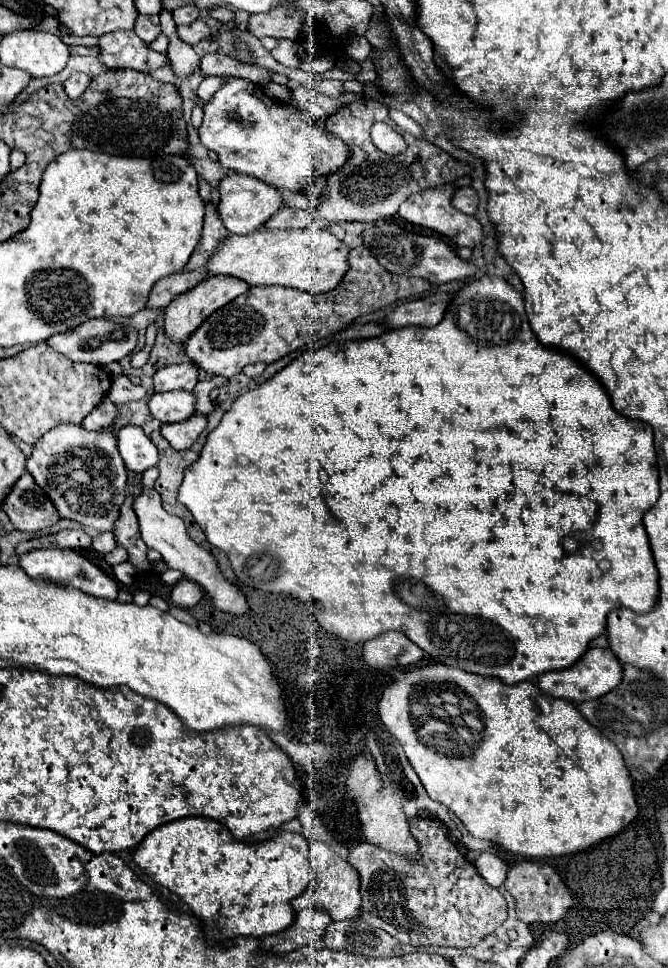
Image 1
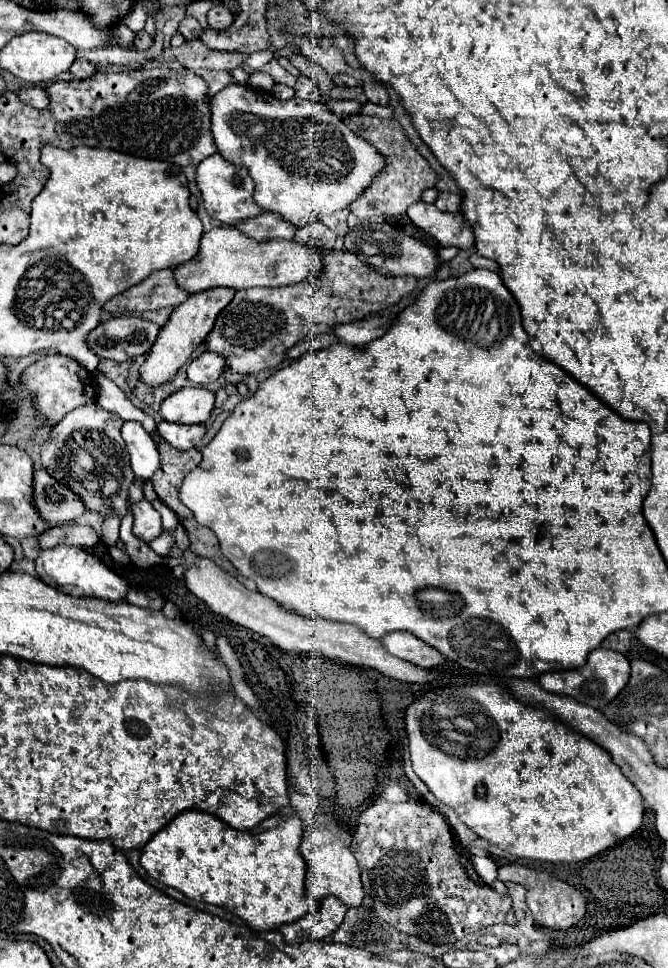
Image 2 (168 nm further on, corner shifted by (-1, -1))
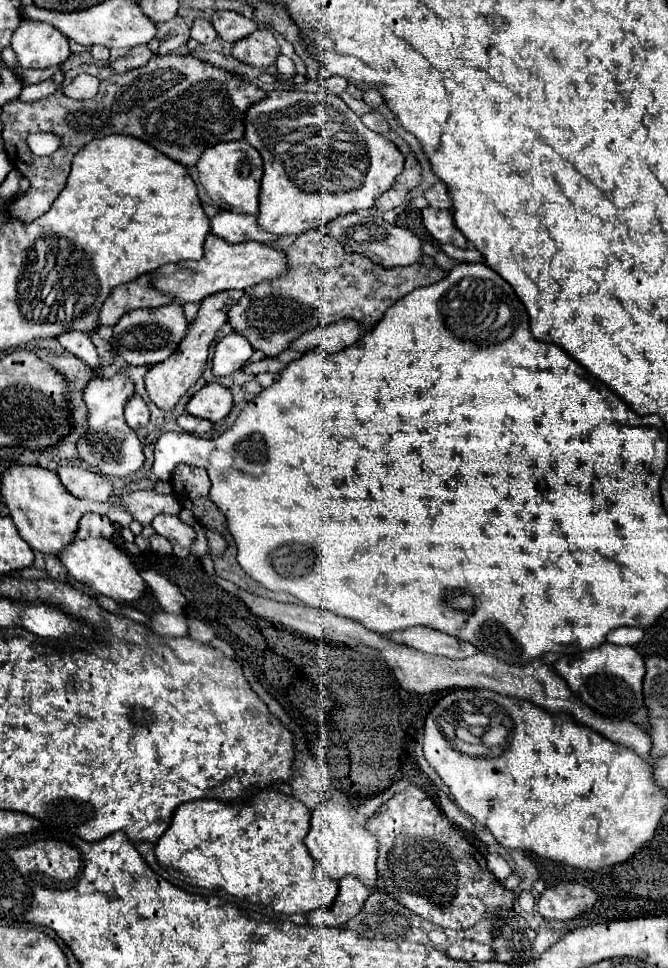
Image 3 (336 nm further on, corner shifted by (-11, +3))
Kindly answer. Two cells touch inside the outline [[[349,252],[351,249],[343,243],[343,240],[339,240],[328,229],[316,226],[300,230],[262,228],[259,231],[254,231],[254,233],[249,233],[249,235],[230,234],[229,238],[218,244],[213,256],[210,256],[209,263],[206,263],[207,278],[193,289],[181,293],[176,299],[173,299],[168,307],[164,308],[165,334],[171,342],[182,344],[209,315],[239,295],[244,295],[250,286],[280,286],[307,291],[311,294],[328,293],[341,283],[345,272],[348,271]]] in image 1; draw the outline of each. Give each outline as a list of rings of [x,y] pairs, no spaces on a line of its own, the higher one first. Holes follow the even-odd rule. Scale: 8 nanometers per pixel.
[[[316,226],[300,230],[262,228],[249,235],[230,234],[206,263],[208,276],[229,275],[249,286],[280,286],[311,294],[332,291],[349,269],[351,249],[336,235]]]
[[[213,275],[207,276],[204,281],[201,281],[199,285],[189,289],[185,293],[177,296],[176,299],[164,308],[164,331],[171,342],[176,344],[182,344],[192,331],[195,331],[209,315],[213,314],[217,309],[227,305],[239,297],[244,295],[249,290],[249,285],[239,280],[239,278],[230,278],[229,275]]]

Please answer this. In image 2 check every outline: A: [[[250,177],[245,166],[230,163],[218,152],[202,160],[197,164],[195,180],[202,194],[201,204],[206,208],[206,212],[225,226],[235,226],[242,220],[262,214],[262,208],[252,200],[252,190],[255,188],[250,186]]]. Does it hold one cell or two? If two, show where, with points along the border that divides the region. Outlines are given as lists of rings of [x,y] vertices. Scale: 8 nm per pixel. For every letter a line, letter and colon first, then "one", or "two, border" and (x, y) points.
A: one

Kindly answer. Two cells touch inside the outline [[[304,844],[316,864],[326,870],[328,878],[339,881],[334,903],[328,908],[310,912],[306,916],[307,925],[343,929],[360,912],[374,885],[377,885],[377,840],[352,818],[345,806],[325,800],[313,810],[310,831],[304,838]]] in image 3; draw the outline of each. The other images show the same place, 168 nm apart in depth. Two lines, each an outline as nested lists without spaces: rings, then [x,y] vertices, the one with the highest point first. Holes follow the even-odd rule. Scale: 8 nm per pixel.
[[[330,800],[321,802],[313,810],[310,831],[304,838],[304,844],[316,864],[326,870],[329,879],[339,881],[344,876],[352,876],[364,884],[368,891],[374,890],[374,885],[377,885],[377,840],[352,818],[345,806]]]
[[[344,876],[339,880],[338,895],[328,908],[314,910],[306,916],[307,925],[312,927],[345,928],[366,903],[371,891],[356,877]]]

